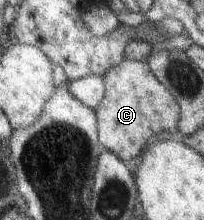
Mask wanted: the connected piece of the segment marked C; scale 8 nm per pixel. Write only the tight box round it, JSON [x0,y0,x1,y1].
[96,59,180,165]

